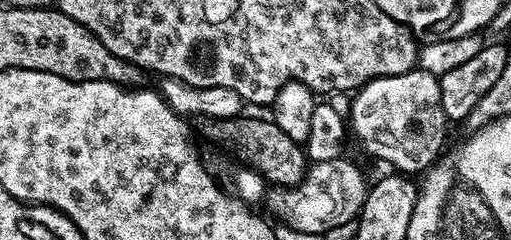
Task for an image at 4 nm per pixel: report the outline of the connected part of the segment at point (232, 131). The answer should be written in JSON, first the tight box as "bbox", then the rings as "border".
{"bbox":[202,116,308,187],"border":[[[239,116],[232,119],[202,118],[202,134],[211,138],[222,150],[235,154],[242,161],[243,167],[255,170],[263,182],[271,187],[295,186],[305,176],[308,159],[305,149],[296,141],[289,139],[285,132],[280,132],[278,125],[262,118],[246,119]]]}

